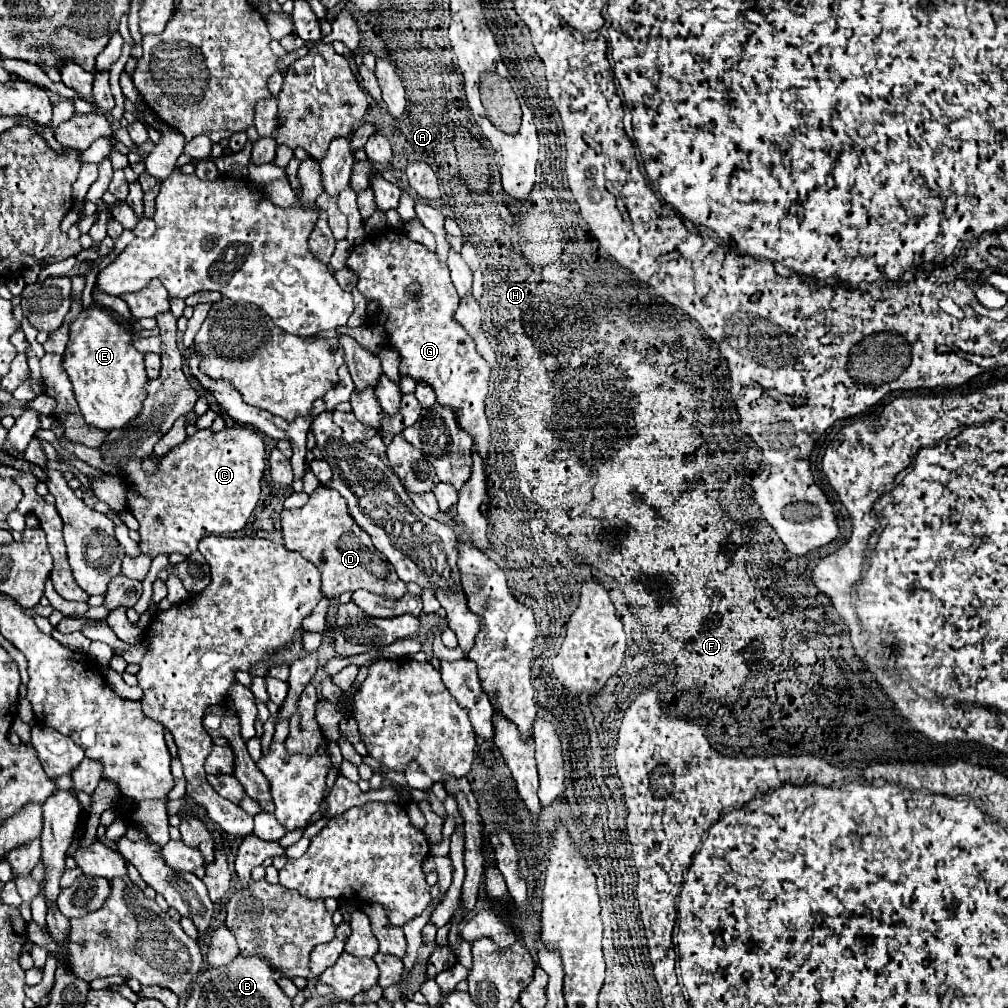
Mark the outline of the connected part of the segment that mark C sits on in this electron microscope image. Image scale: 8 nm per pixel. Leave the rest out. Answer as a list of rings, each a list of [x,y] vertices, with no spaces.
[[[247,426],[223,428],[217,434],[211,430],[197,430],[193,436],[187,436],[183,444],[169,450],[165,456],[157,458],[151,454],[151,458],[159,462],[153,474],[143,472],[141,460],[131,460],[129,466],[123,468],[123,472],[127,472],[127,484],[129,484],[127,506],[141,524],[139,546],[143,554],[149,554],[151,558],[173,552],[191,556],[193,552],[197,552],[197,544],[201,538],[209,534],[225,536],[245,528],[249,516],[257,506],[261,494],[259,482],[265,470],[265,444],[259,432]]]

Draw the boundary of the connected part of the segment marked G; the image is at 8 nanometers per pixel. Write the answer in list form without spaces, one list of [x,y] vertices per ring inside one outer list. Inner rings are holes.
[[[385,228],[379,236],[371,236],[351,248],[347,268],[359,276],[357,290],[367,302],[379,302],[371,320],[387,334],[387,346],[399,352],[401,376],[411,376],[415,382],[435,390],[437,402],[455,412],[457,424],[473,438],[483,468],[487,468],[491,446],[491,426],[485,416],[489,364],[477,354],[473,340],[455,320],[459,296],[447,264],[439,262],[435,252],[429,252],[423,244],[413,242],[403,230]],[[411,284],[419,286],[417,296],[409,294]]]

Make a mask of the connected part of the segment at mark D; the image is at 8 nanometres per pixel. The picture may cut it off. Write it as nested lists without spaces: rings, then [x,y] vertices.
[[[317,486],[305,506],[283,510],[281,532],[287,550],[299,552],[319,568],[321,590],[329,598],[337,598],[343,592],[355,592],[359,588],[387,596],[391,600],[397,600],[407,592],[407,586],[395,574],[393,564],[381,552],[377,552],[377,548],[371,544],[371,536],[367,536],[367,532],[363,532],[363,528],[351,520],[343,496],[327,486]]]

